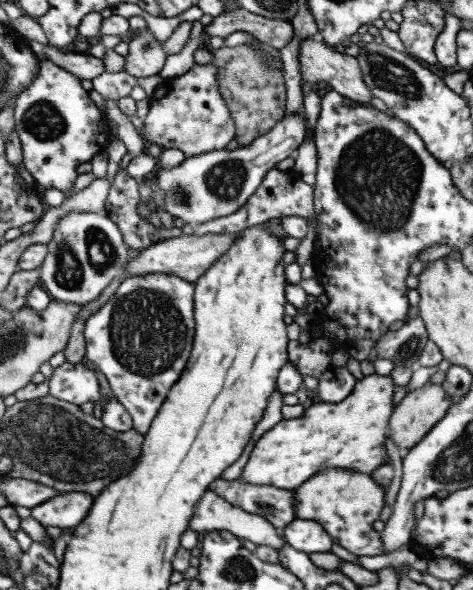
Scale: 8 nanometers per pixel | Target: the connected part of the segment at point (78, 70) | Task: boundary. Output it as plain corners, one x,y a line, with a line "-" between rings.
48,43
44,45
45,59
49,59
57,66
73,73
80,80
92,80
106,72
104,61
89,55
87,52
79,53
74,49
62,50

